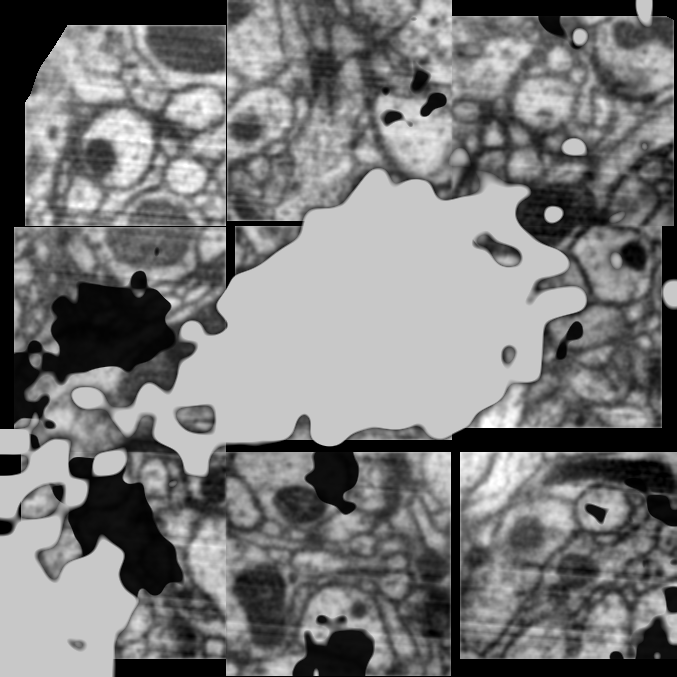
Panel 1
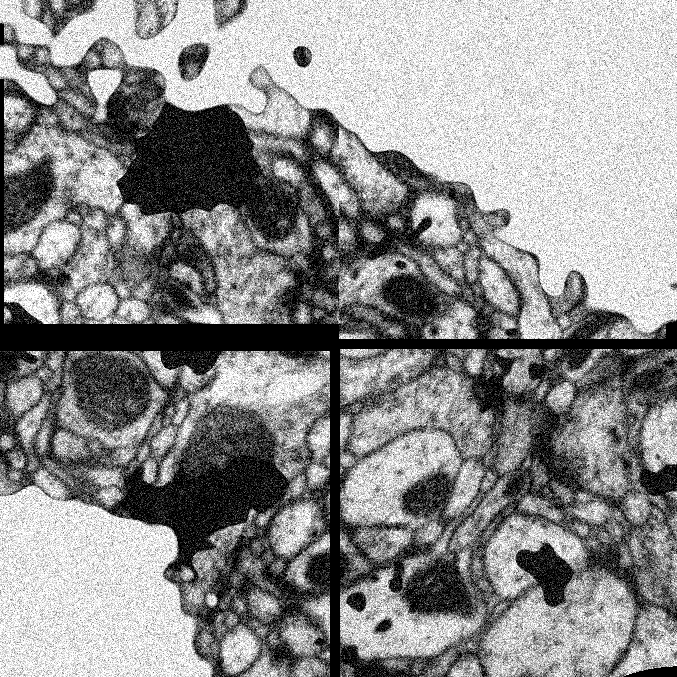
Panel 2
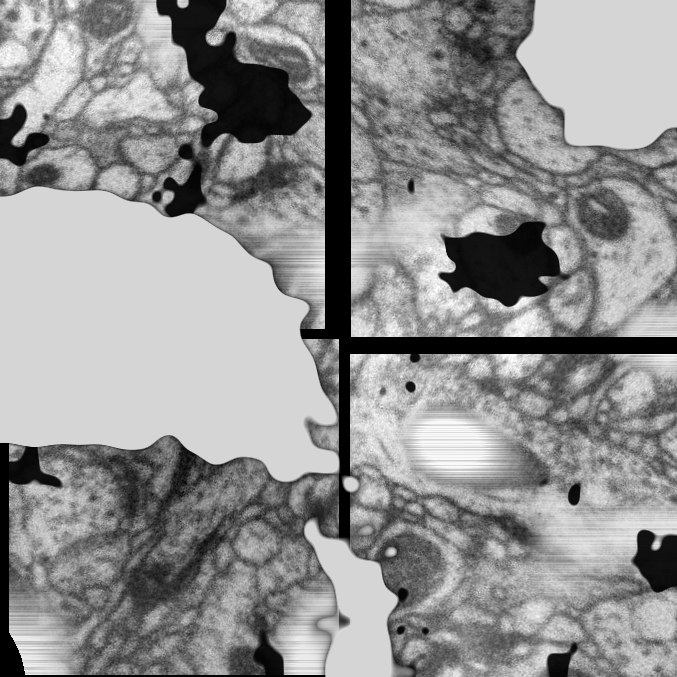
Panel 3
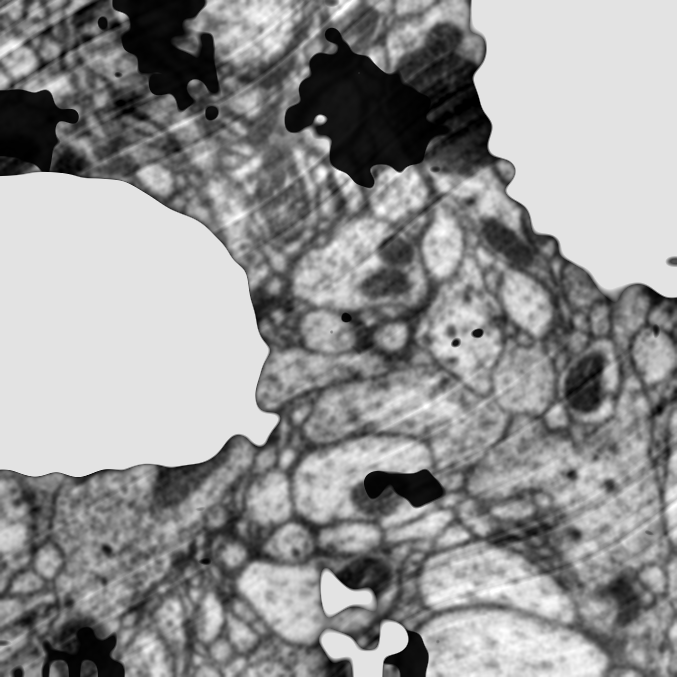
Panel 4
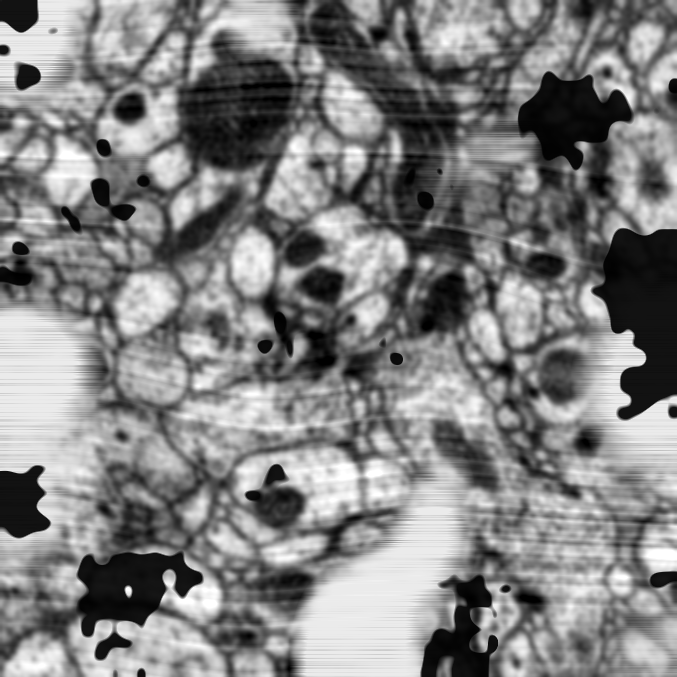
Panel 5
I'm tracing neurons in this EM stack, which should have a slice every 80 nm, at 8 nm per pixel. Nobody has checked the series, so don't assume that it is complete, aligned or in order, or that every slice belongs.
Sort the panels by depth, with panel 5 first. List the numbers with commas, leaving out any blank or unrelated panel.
5, 4, 3, 2, 1

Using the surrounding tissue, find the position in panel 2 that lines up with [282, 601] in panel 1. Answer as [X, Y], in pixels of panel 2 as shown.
[468, 580]

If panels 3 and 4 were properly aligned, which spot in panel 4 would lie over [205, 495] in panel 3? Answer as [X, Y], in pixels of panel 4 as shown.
[223, 151]

